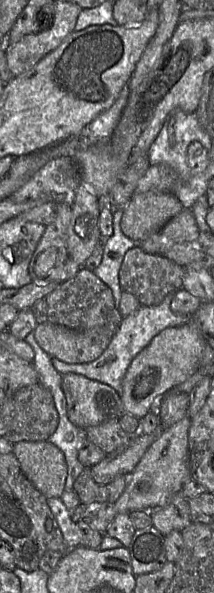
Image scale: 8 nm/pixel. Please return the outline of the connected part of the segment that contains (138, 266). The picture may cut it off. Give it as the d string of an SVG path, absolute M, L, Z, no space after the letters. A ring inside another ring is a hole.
M139 246L129 249L119 270L119 283L122 291L133 294L142 306L160 304L168 293L182 288L185 268L158 254L149 254Z

